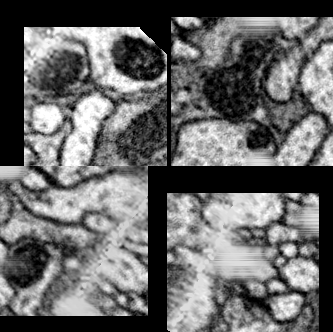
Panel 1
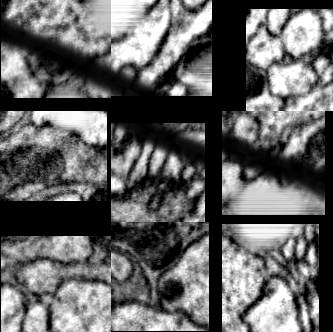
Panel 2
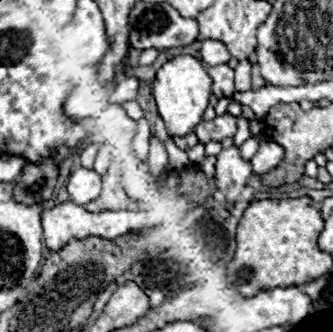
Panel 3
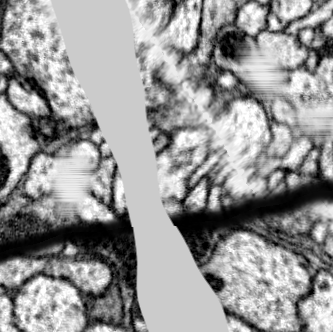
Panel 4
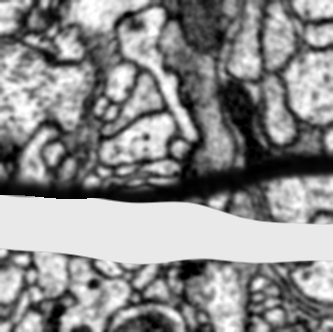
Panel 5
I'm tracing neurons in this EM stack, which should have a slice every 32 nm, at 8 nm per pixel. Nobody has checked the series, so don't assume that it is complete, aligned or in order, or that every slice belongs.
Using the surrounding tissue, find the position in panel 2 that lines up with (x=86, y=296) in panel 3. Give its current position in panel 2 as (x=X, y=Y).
(x=34, y=180)

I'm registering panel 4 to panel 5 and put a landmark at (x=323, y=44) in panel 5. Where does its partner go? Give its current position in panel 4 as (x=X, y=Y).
(x=8, y=314)

